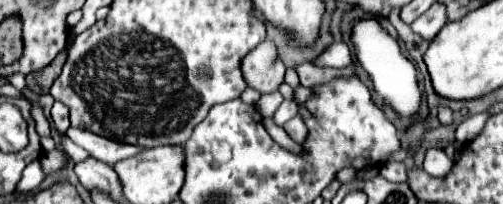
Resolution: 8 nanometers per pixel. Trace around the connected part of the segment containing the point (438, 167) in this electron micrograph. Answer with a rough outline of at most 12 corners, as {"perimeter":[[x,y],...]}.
{"perimeter":[[427,149],[423,169],[445,177],[453,161],[443,149]]}

